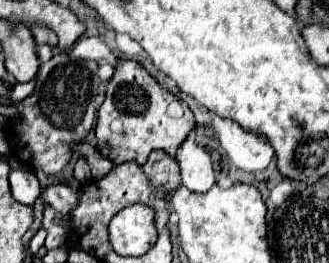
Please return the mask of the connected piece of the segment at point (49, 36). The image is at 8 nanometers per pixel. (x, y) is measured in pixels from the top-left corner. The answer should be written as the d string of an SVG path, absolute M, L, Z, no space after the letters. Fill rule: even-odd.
M34 24L34 26L30 26L30 30L32 30L32 34L34 34L34 40L38 40L40 44L48 44L48 46L56 46L56 44L58 44L56 34L54 34L48 26L38 26L38 24Z

